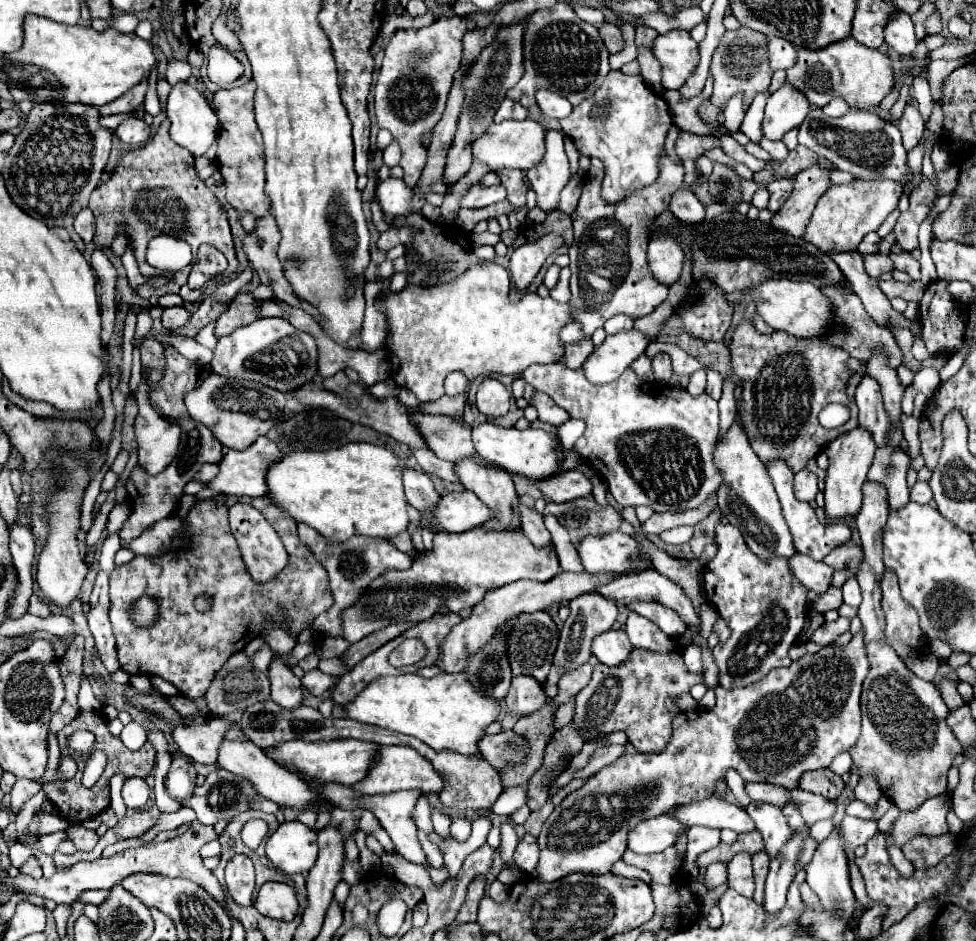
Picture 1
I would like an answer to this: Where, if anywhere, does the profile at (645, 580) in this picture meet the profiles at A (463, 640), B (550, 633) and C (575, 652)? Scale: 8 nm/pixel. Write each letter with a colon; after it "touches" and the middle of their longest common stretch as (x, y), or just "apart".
A: touches (606, 584)
B: apart
C: touches (607, 596)

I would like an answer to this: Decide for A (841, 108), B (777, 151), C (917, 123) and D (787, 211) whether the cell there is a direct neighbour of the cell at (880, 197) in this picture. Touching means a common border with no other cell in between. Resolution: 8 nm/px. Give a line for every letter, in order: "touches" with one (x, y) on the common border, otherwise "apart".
A: apart
B: apart
C: apart
D: touches (812, 211)

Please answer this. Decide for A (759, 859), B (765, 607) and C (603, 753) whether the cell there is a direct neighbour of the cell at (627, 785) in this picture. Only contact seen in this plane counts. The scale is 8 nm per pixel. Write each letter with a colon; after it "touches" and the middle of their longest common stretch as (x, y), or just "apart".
A: apart
B: touches (756, 680)
C: touches (609, 764)

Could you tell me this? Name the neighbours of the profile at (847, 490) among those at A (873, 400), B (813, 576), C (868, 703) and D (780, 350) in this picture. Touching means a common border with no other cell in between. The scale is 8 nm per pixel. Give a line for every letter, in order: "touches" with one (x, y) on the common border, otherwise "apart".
A: touches (869, 434)
B: apart
C: touches (862, 498)
D: touches (838, 436)

